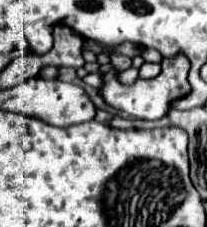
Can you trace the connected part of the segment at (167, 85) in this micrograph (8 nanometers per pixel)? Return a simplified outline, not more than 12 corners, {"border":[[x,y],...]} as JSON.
{"border":[[165,57],[155,79],[123,85],[103,73],[105,103],[137,119],[161,119],[191,91],[189,59]]}

